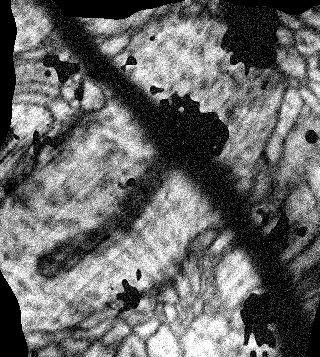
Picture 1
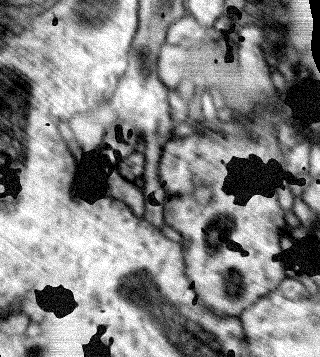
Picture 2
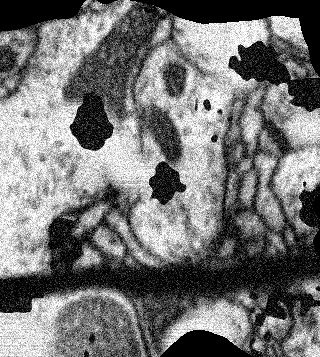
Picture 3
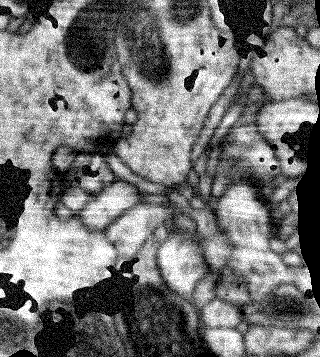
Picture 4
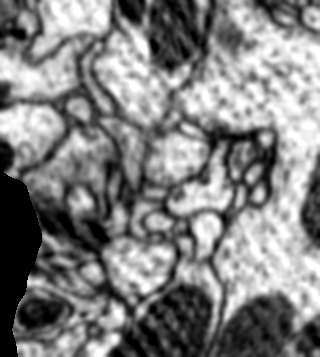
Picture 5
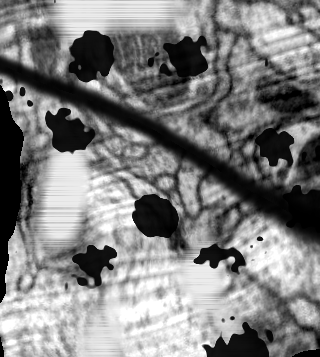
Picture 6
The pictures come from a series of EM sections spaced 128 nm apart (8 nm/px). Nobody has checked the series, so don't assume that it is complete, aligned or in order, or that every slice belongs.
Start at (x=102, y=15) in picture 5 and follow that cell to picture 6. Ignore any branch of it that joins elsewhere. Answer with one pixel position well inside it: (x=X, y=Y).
(x=294, y=50)

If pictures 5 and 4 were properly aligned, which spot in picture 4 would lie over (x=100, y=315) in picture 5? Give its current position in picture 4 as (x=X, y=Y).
(x=231, y=318)

